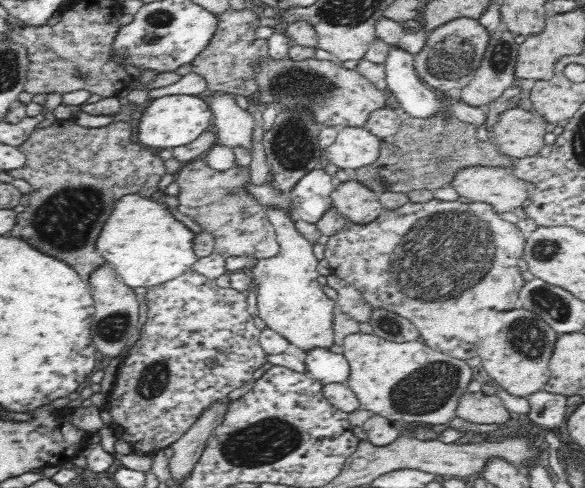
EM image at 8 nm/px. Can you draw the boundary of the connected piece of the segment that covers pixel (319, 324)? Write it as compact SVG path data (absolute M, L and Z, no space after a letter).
M265 206L267 218L273 228L275 228L275 239L280 245L280 250L277 255L267 259L258 259L256 264L251 268L251 274L248 279L253 279L255 293L257 295L257 306L259 308L259 318L266 324L267 328L279 333L289 343L293 343L300 347L305 352L314 347L330 349L334 344L333 321L334 315L338 308L336 302L332 301L325 293L323 287L319 284L320 273L318 272L318 259L316 258L313 246L297 231L294 220L282 209Z

